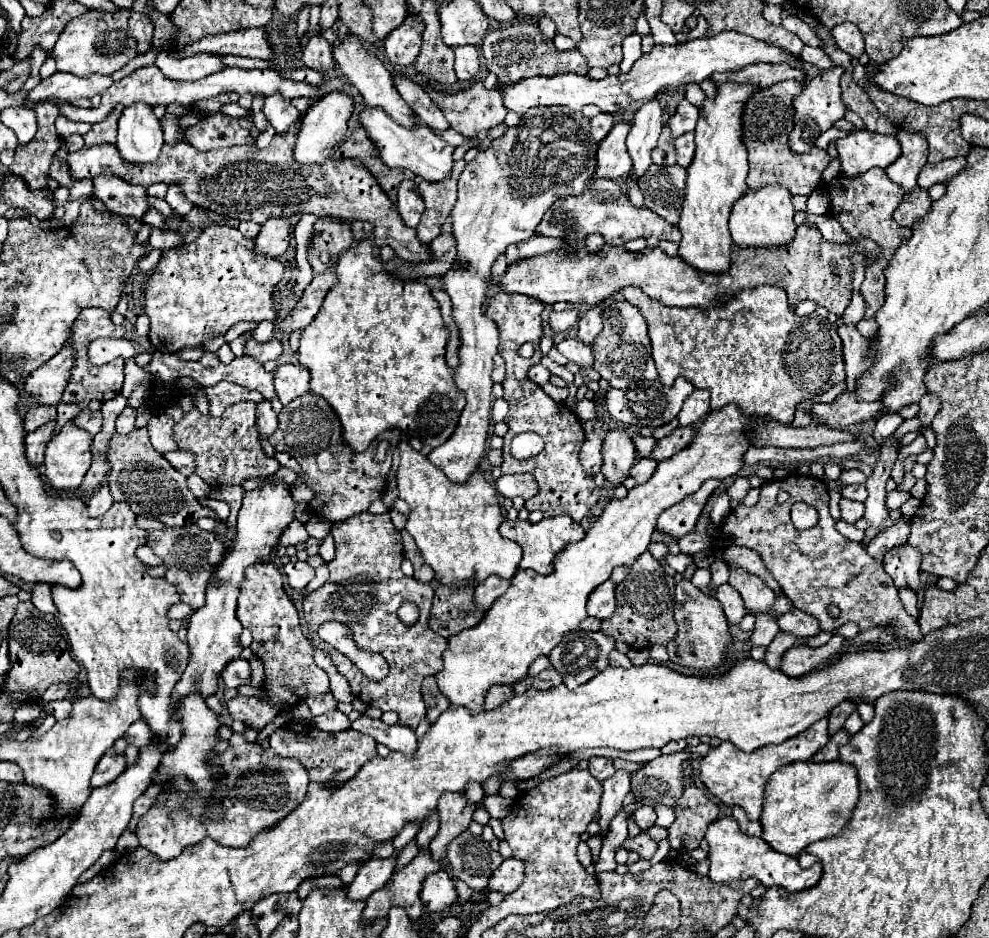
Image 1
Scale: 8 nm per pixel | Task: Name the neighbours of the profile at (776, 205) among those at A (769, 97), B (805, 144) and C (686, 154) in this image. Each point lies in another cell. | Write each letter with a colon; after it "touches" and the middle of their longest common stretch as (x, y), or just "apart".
A: touches (771, 185)
B: apart
C: apart

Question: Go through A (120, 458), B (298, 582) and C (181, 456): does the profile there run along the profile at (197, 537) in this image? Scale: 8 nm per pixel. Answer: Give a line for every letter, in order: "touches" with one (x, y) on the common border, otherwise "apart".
A: touches (180, 526)
B: apart
C: apart

